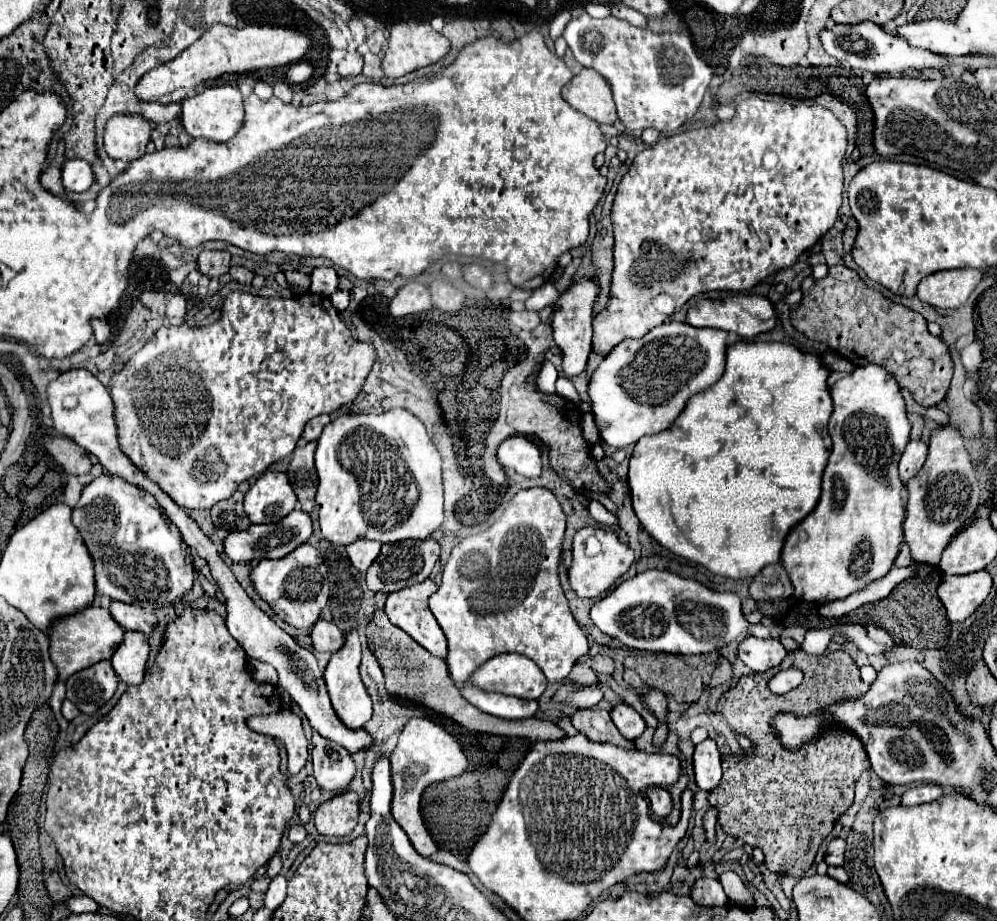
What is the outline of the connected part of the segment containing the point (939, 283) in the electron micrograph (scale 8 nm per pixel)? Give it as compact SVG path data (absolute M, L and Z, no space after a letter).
M979 269L937 271L919 283L917 297L939 309L957 309L969 299L981 277Z

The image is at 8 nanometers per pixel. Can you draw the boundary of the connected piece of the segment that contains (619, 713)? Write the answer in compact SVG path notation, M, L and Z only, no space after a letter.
M617 705L611 711L611 719L617 725L619 733L627 739L637 739L643 735L643 731L647 729L645 719L631 707L631 705Z

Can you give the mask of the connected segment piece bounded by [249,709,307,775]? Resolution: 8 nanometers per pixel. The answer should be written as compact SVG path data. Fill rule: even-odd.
M283 709L281 713L275 713L275 715L251 717L249 727L253 731L281 737L281 741L285 743L285 749L287 749L287 757L289 757L289 775L295 775L305 767L307 739L301 729L301 719L291 709Z

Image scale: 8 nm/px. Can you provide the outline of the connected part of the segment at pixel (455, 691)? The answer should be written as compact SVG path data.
M377 611L373 621L367 627L367 643L369 649L373 649L373 655L379 659L379 665L385 673L385 687L391 695L423 703L429 709L435 709L437 713L443 713L451 719L455 719L459 725L463 725L469 731L481 731L481 733L493 733L493 735L509 735L509 737L531 737L531 741L553 741L567 737L567 733L555 723L545 721L537 717L521 719L521 721L505 721L501 717L489 717L487 713L481 713L469 705L459 687L449 677L449 667L445 665L445 659L433 657L427 649L423 649L419 643L415 643L405 631L395 627L383 611Z

